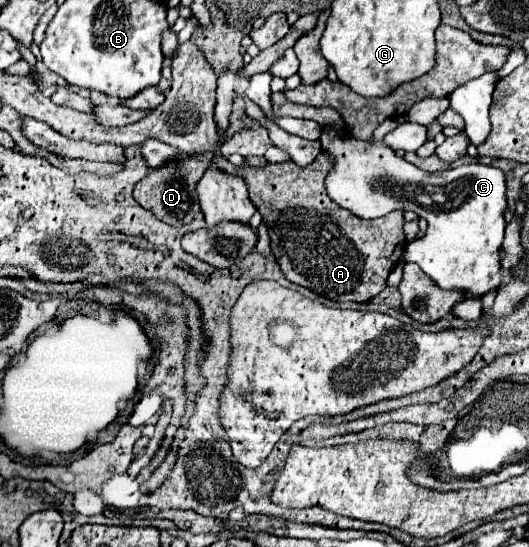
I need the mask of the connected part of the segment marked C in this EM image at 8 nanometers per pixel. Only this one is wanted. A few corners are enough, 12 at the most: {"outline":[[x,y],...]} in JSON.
{"outline":[[332,128],[326,190],[366,220],[426,218],[405,245],[464,298],[500,286],[506,172],[424,172],[382,144]]}

